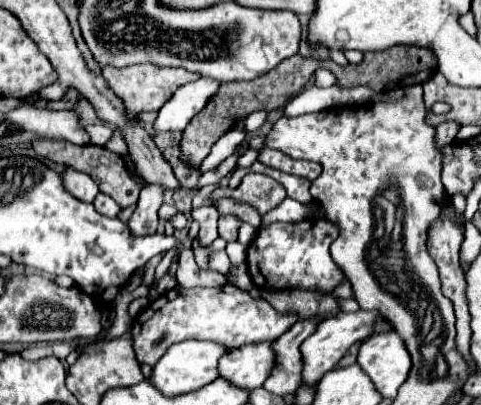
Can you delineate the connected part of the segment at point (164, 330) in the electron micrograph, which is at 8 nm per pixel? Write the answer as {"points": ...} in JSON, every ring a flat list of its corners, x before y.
{"points":[[223,285,215,289,175,287,165,291,139,317,133,319,133,347,139,363,153,367,167,347,179,341,201,339,225,345,225,349,239,349,243,345,273,341,293,323,293,315,277,313,265,299,255,301,235,285]]}

